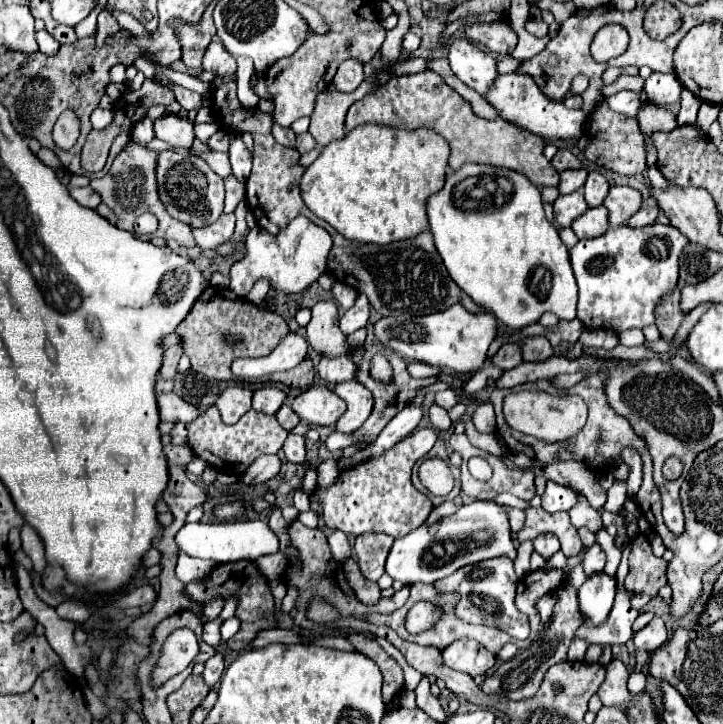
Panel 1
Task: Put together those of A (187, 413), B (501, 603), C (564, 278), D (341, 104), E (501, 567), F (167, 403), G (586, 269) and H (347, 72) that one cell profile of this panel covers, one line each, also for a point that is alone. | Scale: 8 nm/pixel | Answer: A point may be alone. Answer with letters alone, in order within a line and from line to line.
A F
B E
C
D
G
H

